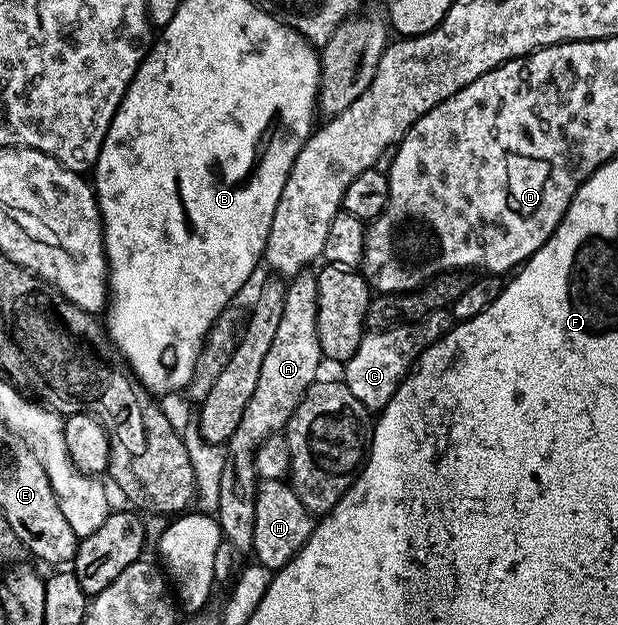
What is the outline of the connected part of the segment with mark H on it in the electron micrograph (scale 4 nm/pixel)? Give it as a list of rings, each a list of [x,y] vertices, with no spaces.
[[[261,480],[257,484],[252,553],[259,564],[273,571],[281,569],[310,539],[313,528],[314,514],[298,499],[287,480]]]

